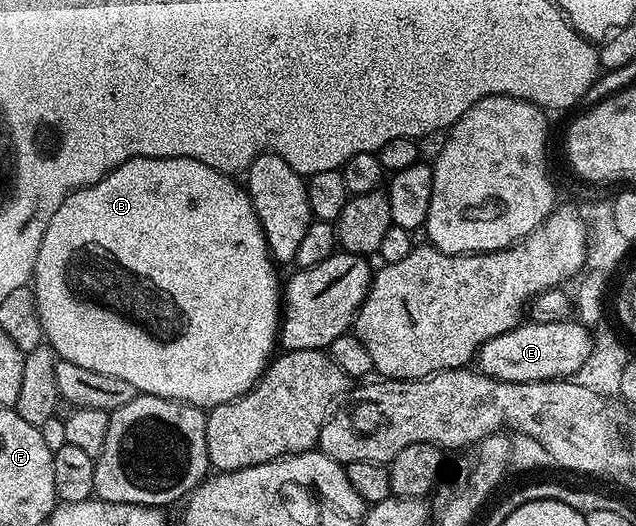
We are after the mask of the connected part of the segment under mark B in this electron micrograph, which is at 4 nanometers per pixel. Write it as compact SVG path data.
M133 155L97 183L70 193L66 201L58 205L54 217L50 217L50 225L46 225L42 245L38 249L36 270L32 272L30 280L30 286L36 293L38 317L42 321L47 346L53 347L59 358L74 361L74 365L82 365L82 369L130 381L130 385L134 385L136 392L142 395L178 399L201 409L211 409L245 395L260 380L278 347L282 279L276 276L277 264L268 251L264 230L254 213L247 190L241 184L239 187L236 181L231 175L210 169L210 165L202 165L202 161L186 157L151 159Z

